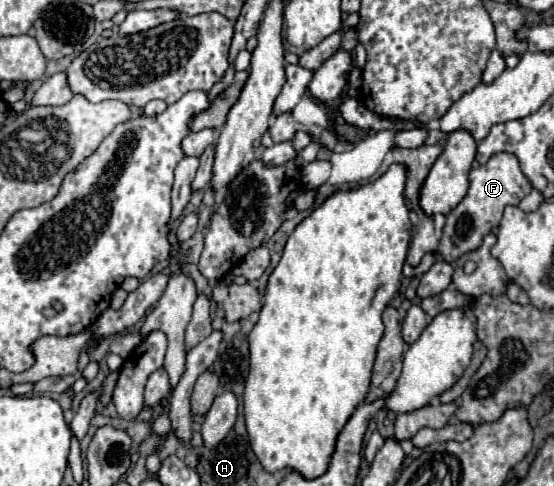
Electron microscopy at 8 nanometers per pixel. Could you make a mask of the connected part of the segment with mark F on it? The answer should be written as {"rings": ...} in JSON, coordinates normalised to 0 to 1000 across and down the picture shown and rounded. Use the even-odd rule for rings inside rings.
{"rings":[[[897,315],[890,319],[875,340],[854,344],[847,356],[847,393],[836,405],[836,414],[807,442],[807,459],[800,467],[800,488],[792,500],[789,521],[818,541],[825,537],[832,525],[857,516],[872,488],[901,463],[908,430],[915,422],[937,422],[937,414],[958,397],[958,377],[955,368],[944,360],[940,344],[937,344],[937,327],[922,315]]]}

